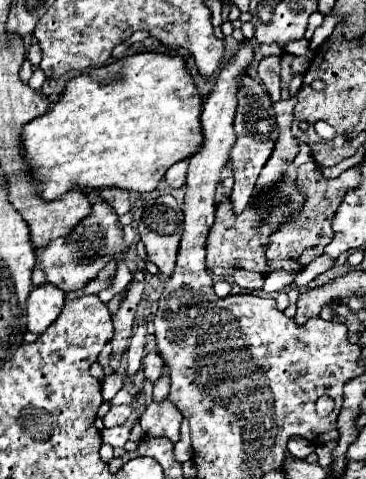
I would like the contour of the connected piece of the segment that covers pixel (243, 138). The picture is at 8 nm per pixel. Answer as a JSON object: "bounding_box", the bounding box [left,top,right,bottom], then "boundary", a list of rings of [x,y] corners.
{"bounding_box":[230,76,278,214],"boundary":[[[250,76],[242,78],[242,88],[238,90],[238,112],[236,112],[236,120],[234,120],[234,130],[238,136],[236,144],[232,148],[232,166],[234,166],[236,182],[234,182],[230,200],[232,200],[232,210],[236,214],[240,214],[248,206],[248,202],[254,194],[254,186],[260,176],[260,170],[268,162],[268,158],[274,150],[274,144],[278,140],[278,124],[276,124],[276,114],[274,114],[270,96],[262,88],[262,84],[252,80]]]}

